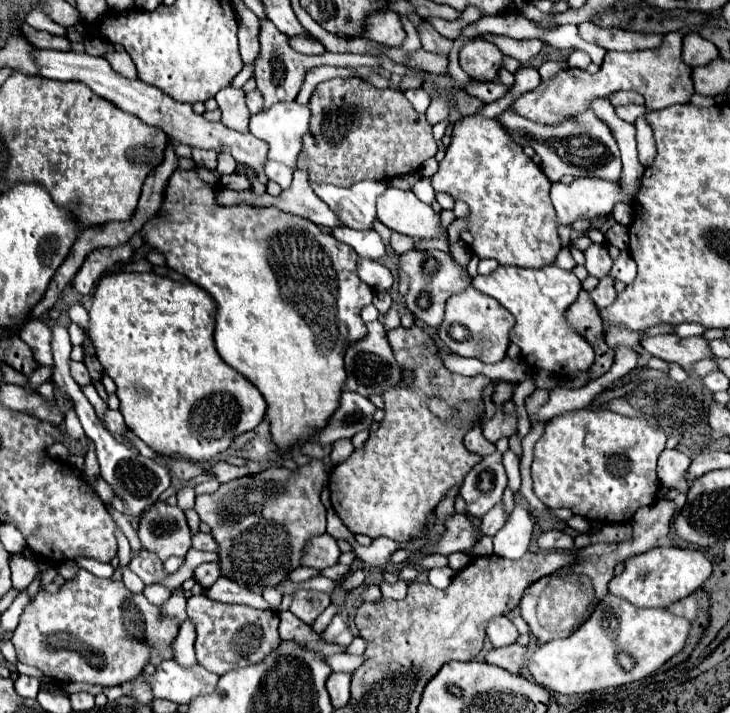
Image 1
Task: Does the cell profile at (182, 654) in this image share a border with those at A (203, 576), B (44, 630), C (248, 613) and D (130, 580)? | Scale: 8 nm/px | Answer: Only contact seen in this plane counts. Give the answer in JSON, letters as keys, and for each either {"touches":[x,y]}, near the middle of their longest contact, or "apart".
{"A":"apart","B":{"touches":[174,640]},"C":{"touches":[195,638]},"D":"apart"}

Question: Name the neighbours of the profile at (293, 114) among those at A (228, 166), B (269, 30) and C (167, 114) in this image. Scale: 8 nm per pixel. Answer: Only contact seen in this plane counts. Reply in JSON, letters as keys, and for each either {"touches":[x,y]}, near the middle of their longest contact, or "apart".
{"A":"apart","B":{"touches":[278,102]},"C":{"touches":[262,140]}}

